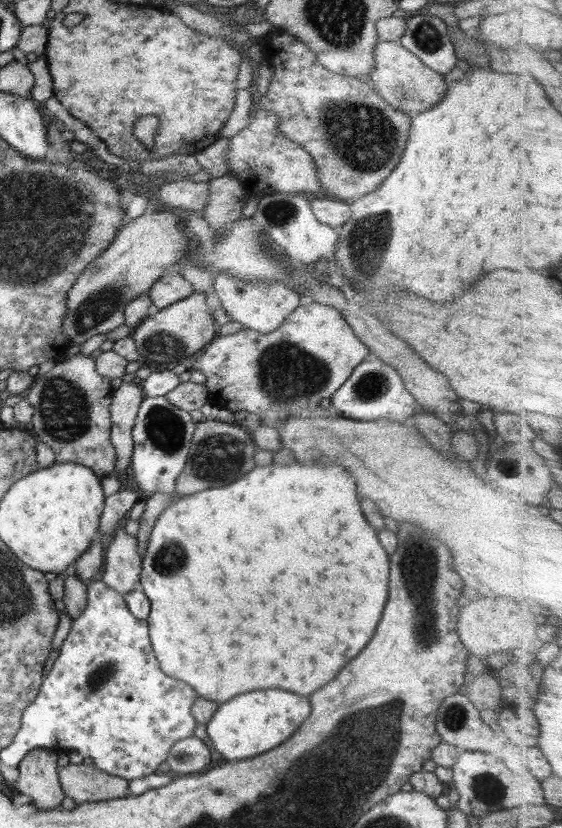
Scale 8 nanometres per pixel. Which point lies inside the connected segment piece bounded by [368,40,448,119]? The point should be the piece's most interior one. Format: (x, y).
(400, 78)

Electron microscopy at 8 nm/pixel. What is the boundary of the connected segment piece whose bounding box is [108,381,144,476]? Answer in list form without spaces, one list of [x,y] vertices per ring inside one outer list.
[[[137,381],[122,383],[113,392],[110,404],[110,442],[116,452],[116,467],[109,476],[116,476],[130,466],[133,454],[132,428],[144,396]]]

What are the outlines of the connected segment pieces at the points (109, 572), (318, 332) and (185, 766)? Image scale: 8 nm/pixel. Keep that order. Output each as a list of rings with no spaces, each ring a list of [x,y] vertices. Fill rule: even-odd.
[[[124,526],[111,536],[103,563],[102,582],[120,594],[134,591],[132,586],[140,581],[142,556],[138,554],[138,540],[126,534]]]
[[[314,301],[308,305],[297,306],[280,328],[272,333],[256,333],[244,328],[233,334],[217,334],[214,340],[191,359],[193,366],[189,365],[189,370],[198,370],[206,376],[205,386],[210,403],[223,406],[232,412],[258,412],[260,416],[267,410],[276,410],[284,420],[290,417],[290,411],[294,409],[316,410],[321,400],[330,399],[367,354],[368,347],[354,334],[342,313],[334,307]]]
[[[195,735],[176,742],[169,751],[166,762],[171,774],[177,777],[190,775],[190,772],[204,772],[212,762],[212,747],[208,741]]]

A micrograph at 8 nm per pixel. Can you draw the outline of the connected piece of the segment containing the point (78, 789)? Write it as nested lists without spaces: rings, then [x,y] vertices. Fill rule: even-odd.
[[[69,764],[67,767],[59,770],[58,779],[64,790],[65,797],[72,799],[76,805],[90,802],[108,801],[111,799],[130,797],[129,782],[124,778],[104,773],[94,765]]]

